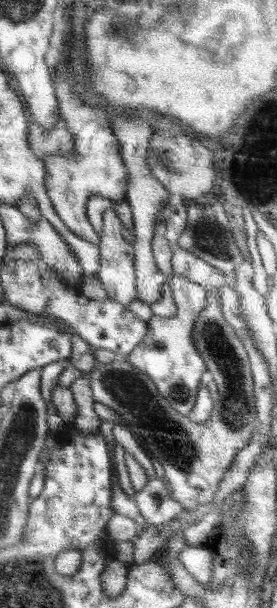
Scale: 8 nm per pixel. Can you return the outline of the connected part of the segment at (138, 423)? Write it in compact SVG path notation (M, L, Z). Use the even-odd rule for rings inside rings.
M214 287L208 289L208 303L195 319L192 335L199 356L204 360L207 371L212 373L220 395L220 399L215 401L210 419L204 423L192 421L187 416L174 411L167 405L164 396L157 390L157 385L154 385L150 377L128 363L124 357L117 357L112 362L103 364L99 364L95 359L95 367L91 371L84 371L83 376L78 381L74 381L74 385L69 385L77 405L75 423L80 431L89 434L92 431L96 432L101 426L100 418L93 408L95 401L112 409L128 423L130 431L114 425L113 436L115 443L124 449L129 479L136 491L133 500L138 506L140 516L144 518L144 527L164 526L177 517L179 509L191 511L199 505L205 506L208 501L212 501L226 470L238 455L238 450L255 445L254 431L258 428L260 420L255 408L250 360L244 344L226 321L221 305L216 301ZM158 470L163 472L162 478L158 478Z

